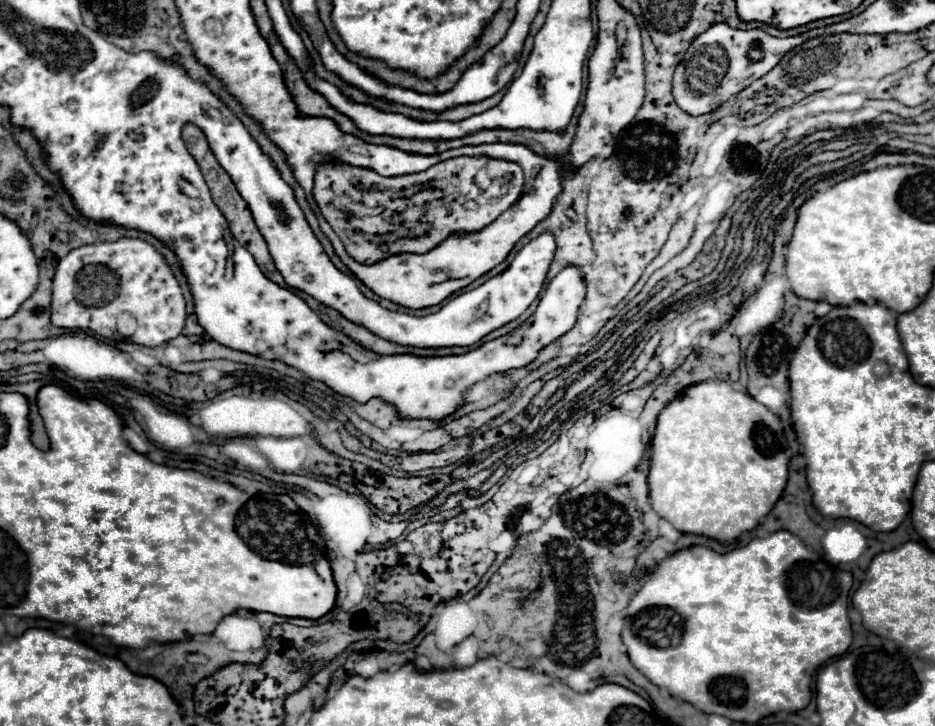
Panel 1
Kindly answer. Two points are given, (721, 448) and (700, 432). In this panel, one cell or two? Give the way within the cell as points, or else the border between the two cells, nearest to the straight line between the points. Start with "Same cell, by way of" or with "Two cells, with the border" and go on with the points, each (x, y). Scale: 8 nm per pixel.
Same cell, by way of (708, 445)

